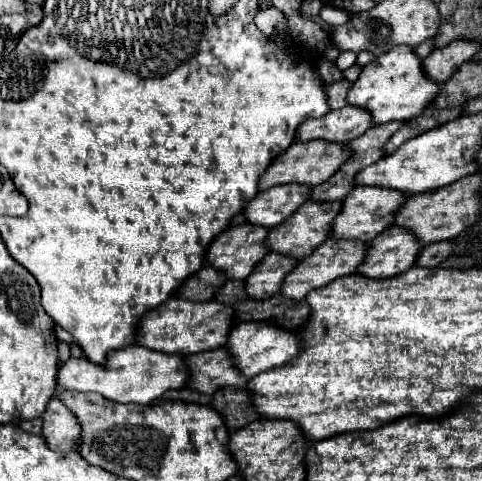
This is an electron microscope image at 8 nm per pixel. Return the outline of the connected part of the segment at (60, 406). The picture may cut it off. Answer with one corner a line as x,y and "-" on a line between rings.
52,397
42,413
42,437
52,451
70,453
76,451
76,443
80,439
80,423
78,419
64,407
64,403

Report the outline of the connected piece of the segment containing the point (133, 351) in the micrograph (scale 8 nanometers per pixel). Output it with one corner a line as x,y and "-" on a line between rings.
124,347
122,351
110,351
104,365
90,363
86,357
72,357
60,365
56,383
64,389
92,391
110,399
114,403
138,403
148,405
150,401
162,397
170,389
180,389
188,381
188,371
180,355
168,355
150,351
146,347

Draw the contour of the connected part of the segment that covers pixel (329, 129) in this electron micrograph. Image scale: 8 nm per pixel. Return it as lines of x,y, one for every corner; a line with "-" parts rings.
346,105
342,109
326,113
324,117
304,121
296,131
296,141
324,139
330,143
346,143
350,139
356,139
364,131
368,131
370,125
374,127
370,113

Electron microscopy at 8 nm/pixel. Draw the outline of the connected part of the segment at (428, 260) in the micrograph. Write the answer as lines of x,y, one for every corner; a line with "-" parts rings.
434,243
434,245
426,245
424,249
420,249
418,259
414,261
414,265
424,265
424,267
438,267
448,255
452,253
452,245
450,243

